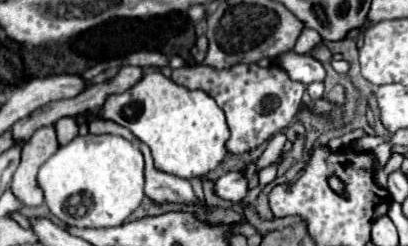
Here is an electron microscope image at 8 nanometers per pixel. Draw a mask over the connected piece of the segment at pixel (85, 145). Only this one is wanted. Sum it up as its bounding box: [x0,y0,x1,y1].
[38,134,144,228]

